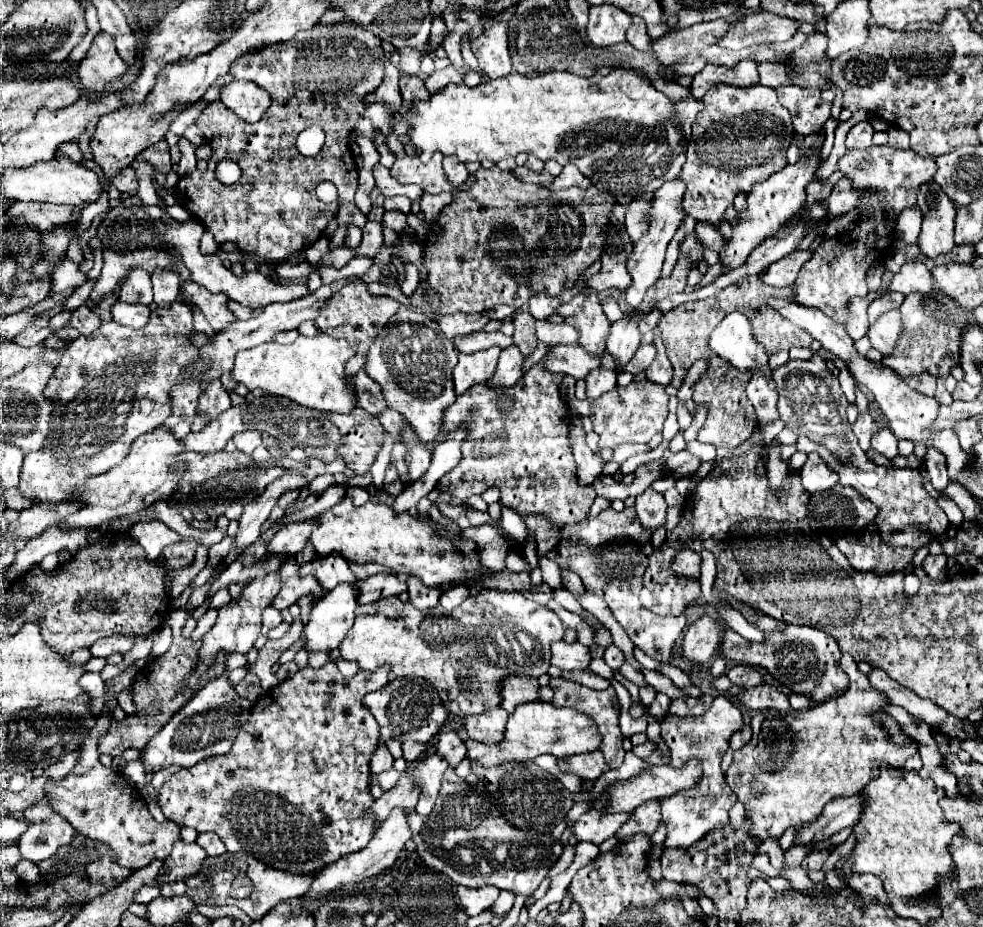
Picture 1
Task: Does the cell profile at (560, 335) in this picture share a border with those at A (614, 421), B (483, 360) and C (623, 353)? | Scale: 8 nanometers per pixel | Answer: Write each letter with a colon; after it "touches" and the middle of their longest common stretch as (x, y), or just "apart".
A: apart
B: apart
C: apart

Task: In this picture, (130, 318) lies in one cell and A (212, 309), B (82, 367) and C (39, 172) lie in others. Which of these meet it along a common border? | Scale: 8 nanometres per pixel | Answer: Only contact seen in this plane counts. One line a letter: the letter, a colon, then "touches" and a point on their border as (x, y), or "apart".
A: apart
B: touches (131, 326)
C: apart

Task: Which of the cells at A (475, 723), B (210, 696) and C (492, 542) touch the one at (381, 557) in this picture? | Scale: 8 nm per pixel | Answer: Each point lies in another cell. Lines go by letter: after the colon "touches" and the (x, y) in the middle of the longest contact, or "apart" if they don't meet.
A: apart
B: apart
C: touches (475, 551)

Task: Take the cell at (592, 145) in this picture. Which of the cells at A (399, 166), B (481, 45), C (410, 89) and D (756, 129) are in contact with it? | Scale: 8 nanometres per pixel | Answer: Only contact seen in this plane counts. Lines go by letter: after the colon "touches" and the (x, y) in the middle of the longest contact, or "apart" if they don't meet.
A: touches (421, 150)
B: touches (501, 76)
C: touches (418, 103)
D: touches (690, 137)

